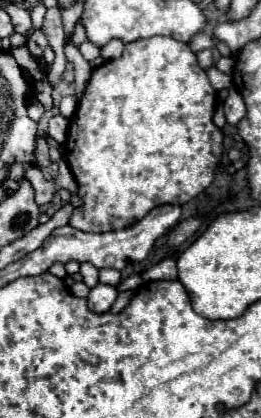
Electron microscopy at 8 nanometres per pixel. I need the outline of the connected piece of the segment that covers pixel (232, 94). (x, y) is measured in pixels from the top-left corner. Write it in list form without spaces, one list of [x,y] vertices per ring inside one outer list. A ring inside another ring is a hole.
[[[229,89],[229,95],[223,103],[223,109],[225,109],[225,119],[229,125],[237,125],[243,117],[245,117],[245,103],[241,99],[241,95],[235,91],[235,89]]]

